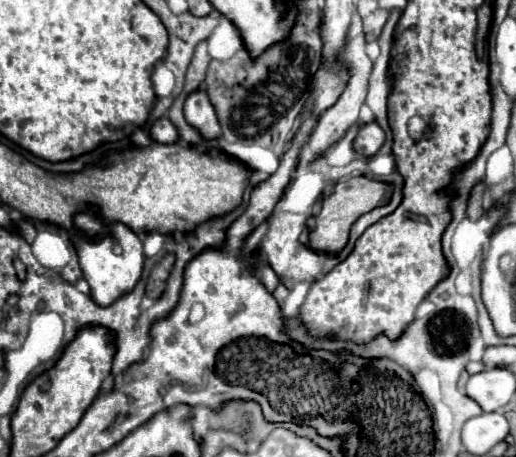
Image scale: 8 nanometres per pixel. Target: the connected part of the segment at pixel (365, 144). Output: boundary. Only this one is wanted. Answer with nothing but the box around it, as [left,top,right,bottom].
[353,123,385,157]

